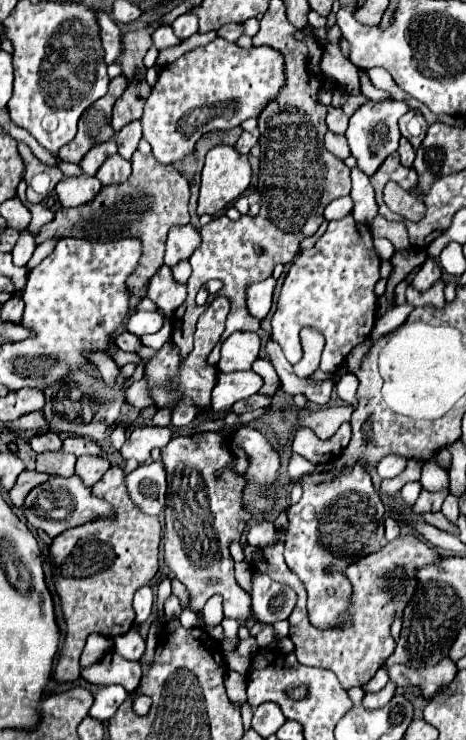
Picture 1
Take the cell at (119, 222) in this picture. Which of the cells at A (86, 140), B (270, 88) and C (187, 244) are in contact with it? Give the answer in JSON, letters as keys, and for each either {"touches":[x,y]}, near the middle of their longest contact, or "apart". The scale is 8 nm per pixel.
{"A":"apart","B":{"touches":[159,161]},"C":{"touches":[167,237]}}

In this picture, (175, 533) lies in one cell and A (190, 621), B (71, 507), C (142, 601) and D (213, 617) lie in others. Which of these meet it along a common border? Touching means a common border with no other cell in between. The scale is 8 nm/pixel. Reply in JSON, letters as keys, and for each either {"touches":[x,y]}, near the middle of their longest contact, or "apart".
{"A":{"touches":[193,610]},"B":"apart","C":"apart","D":{"touches":[222,603]}}

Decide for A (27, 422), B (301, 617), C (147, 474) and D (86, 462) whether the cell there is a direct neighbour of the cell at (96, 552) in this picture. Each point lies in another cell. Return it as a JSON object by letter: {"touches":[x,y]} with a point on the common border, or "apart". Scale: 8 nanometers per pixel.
{"A":"apart","B":"apart","C":{"touches":[134,502]},"D":{"touches":[102,476]}}

